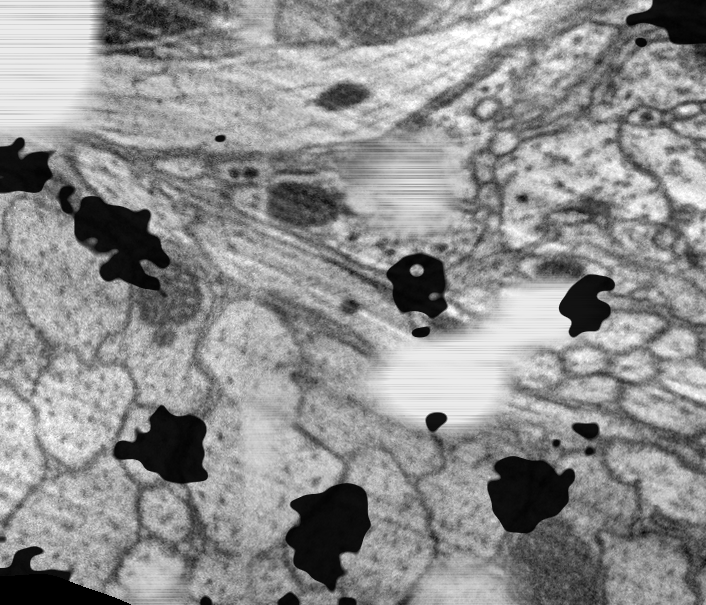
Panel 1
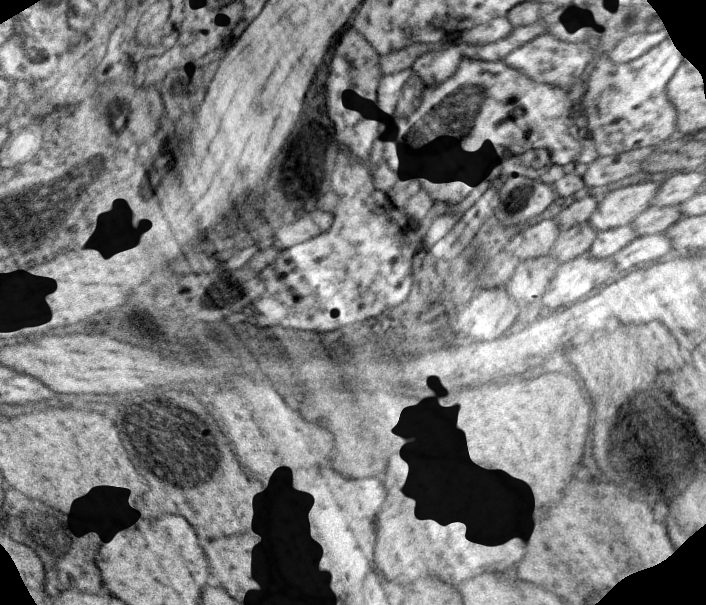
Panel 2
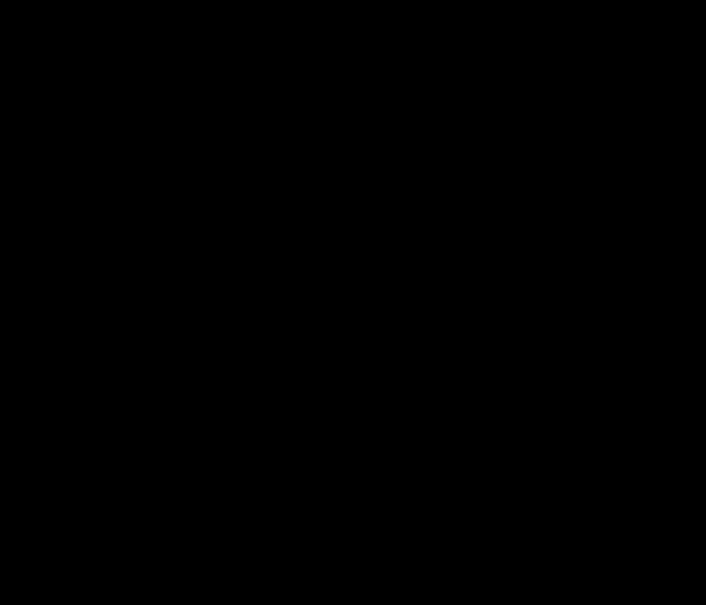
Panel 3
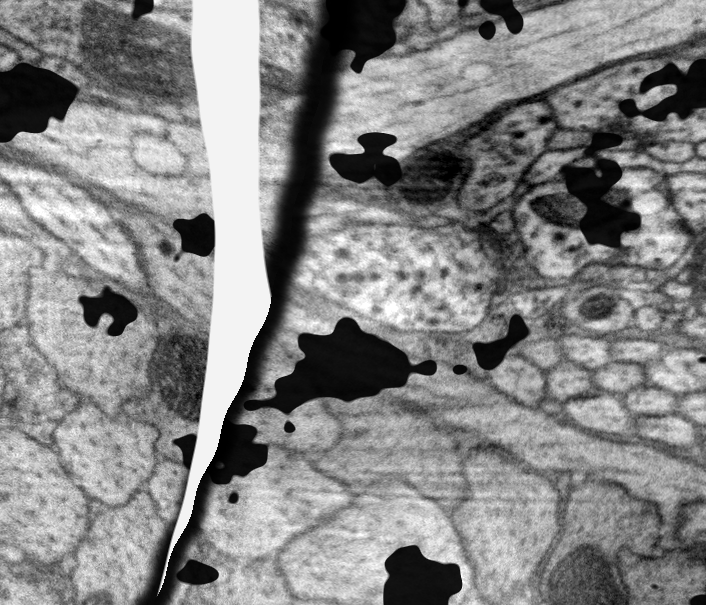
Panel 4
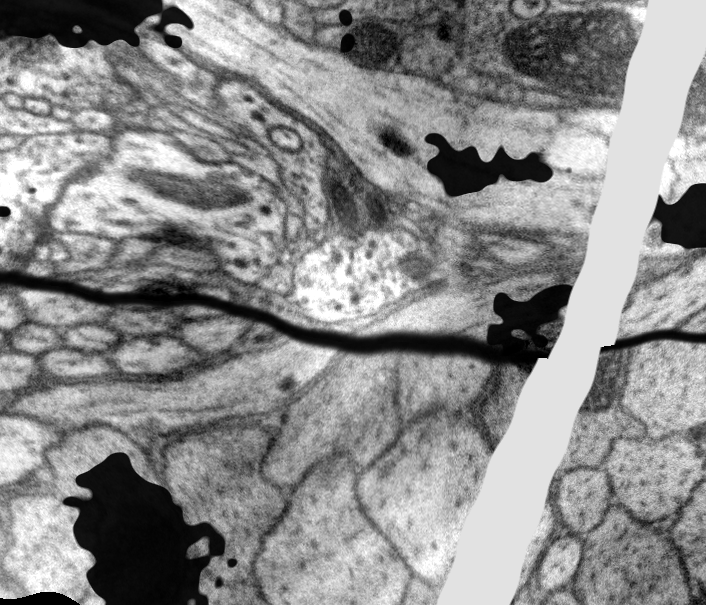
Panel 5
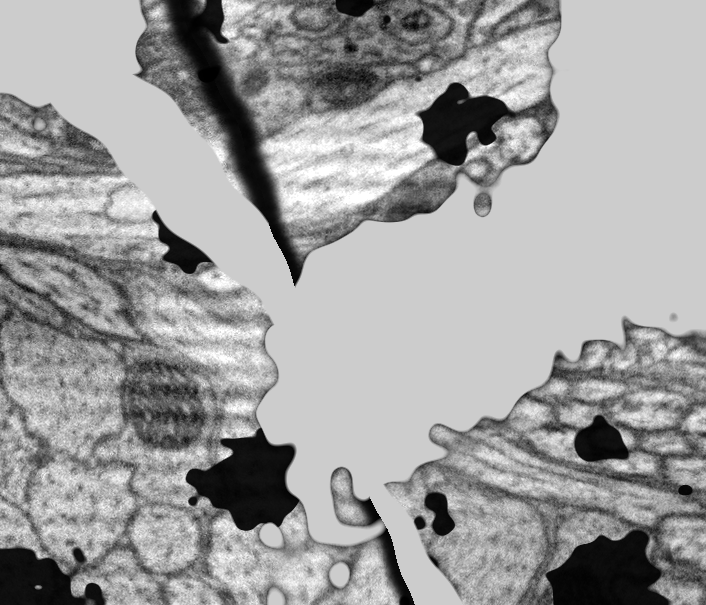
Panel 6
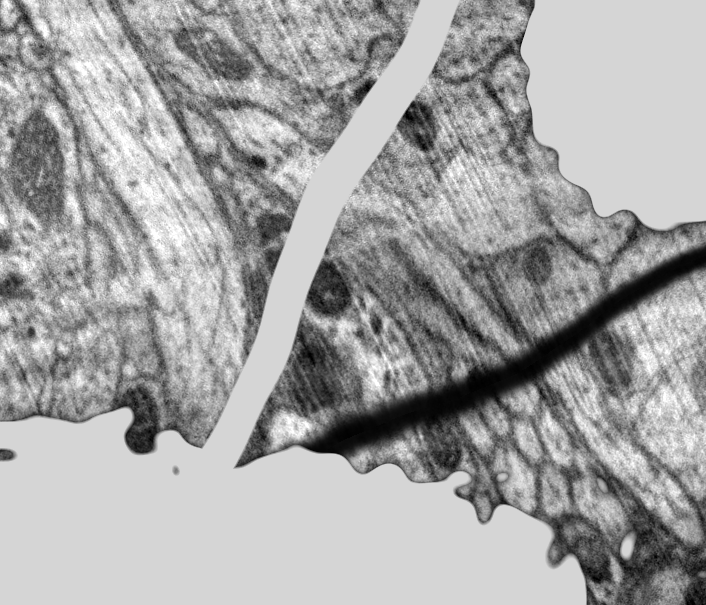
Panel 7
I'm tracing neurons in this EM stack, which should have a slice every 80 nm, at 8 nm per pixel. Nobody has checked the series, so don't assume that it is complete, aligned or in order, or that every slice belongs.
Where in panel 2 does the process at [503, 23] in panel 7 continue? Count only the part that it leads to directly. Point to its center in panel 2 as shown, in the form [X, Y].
[157, 573]

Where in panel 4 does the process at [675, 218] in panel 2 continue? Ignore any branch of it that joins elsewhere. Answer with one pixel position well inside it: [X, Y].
[705, 408]

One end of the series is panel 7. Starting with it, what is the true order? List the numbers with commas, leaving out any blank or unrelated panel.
7, 1, 5, 6, 4, 2

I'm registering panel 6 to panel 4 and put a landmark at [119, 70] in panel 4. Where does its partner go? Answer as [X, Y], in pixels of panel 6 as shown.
[176, 90]

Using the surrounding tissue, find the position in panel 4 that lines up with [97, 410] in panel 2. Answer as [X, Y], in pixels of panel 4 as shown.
[157, 311]

